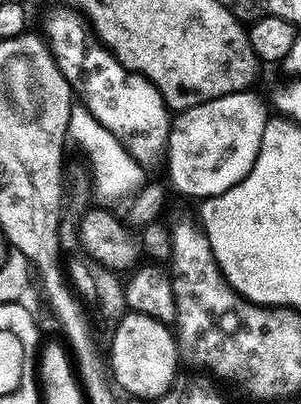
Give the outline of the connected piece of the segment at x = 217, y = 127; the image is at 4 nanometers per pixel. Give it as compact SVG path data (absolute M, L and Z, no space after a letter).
M243 90L241 92L230 93L227 96L221 96L217 99L207 100L205 103L197 104L196 107L180 110L172 120L172 129L169 139L167 140L167 155L165 158L165 167L169 169L169 177L172 185L183 195L189 197L199 197L198 199L206 199L208 197L216 197L219 194L224 194L230 187L236 186L237 183L244 178L251 168L251 164L256 161L257 152L261 147L261 138L264 135L265 127L269 120L267 114L266 103L255 94L254 90Z

